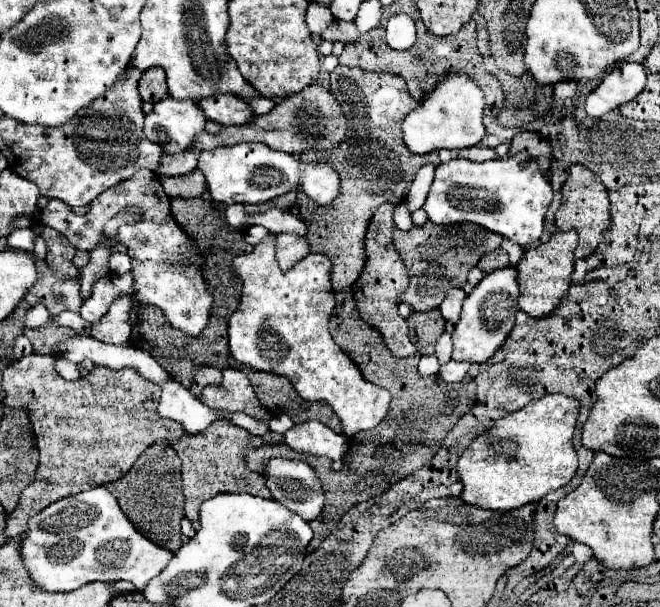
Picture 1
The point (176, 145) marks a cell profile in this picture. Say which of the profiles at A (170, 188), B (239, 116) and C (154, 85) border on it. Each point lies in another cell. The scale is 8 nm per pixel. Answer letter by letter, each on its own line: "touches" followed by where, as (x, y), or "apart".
A: apart
B: touches (201, 110)
C: touches (160, 99)

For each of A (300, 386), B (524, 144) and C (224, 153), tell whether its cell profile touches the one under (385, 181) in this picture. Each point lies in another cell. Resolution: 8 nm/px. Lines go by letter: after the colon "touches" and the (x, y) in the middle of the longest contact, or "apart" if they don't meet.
A: touches (330, 269)
B: apart
C: touches (333, 198)

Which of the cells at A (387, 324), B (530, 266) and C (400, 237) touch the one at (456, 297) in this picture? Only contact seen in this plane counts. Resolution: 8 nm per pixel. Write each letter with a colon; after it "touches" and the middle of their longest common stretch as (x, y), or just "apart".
A: apart
B: apart
C: touches (447, 292)

